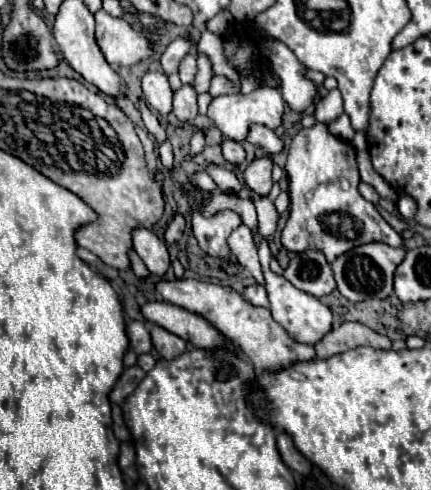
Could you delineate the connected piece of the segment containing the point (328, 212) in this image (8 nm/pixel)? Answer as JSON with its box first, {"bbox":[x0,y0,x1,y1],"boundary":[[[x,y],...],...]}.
{"bbox":[282,124,402,262],"boundary":[[[314,124],[312,128],[302,128],[298,130],[294,136],[292,136],[292,142],[290,142],[290,150],[288,150],[288,162],[286,162],[286,172],[288,172],[288,178],[290,178],[290,190],[288,190],[291,206],[289,210],[288,221],[282,231],[282,246],[290,252],[304,252],[304,248],[320,248],[326,256],[328,256],[328,262],[332,262],[336,256],[352,250],[356,244],[366,244],[366,242],[372,242],[372,240],[382,240],[394,248],[402,246],[402,236],[398,236],[398,232],[394,228],[390,228],[390,224],[380,216],[380,212],[376,210],[376,207],[372,202],[366,202],[360,192],[358,192],[358,182],[360,182],[360,174],[358,174],[358,168],[356,168],[356,152],[354,152],[354,146],[346,140],[338,140],[336,136],[332,136],[328,132],[328,126],[326,124]]]}

